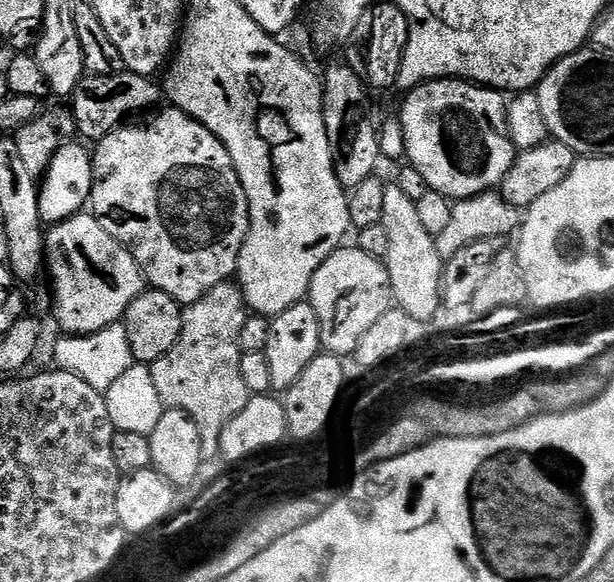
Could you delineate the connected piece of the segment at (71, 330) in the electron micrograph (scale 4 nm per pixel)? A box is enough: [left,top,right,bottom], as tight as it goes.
[44,213,146,336]

